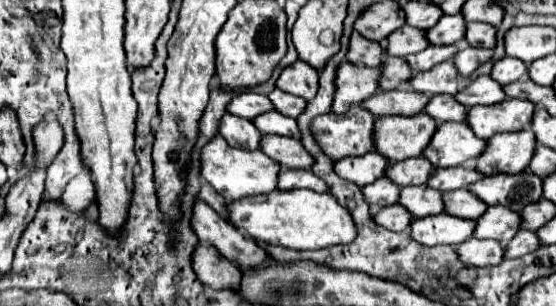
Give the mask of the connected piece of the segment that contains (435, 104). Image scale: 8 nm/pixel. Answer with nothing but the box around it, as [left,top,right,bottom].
[425,95,467,123]

